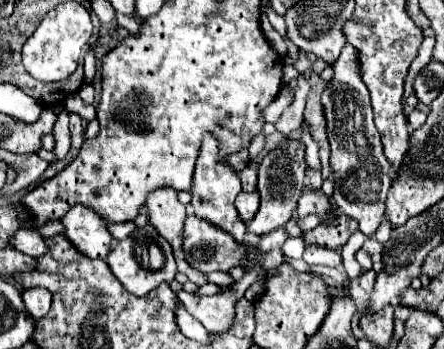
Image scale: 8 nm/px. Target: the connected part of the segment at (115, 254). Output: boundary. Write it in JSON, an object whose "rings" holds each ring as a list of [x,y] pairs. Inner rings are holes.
{"rings":[[[147,224],[143,228],[135,228],[125,240],[113,244],[111,254],[107,256],[107,264],[115,278],[123,284],[123,288],[135,296],[143,296],[149,290],[157,288],[161,282],[171,282],[175,278],[175,260],[173,250],[159,232]]]}

